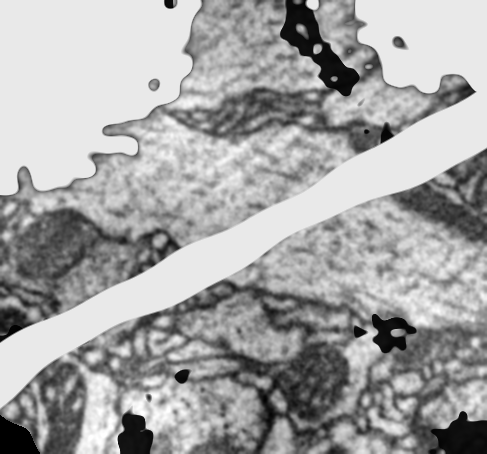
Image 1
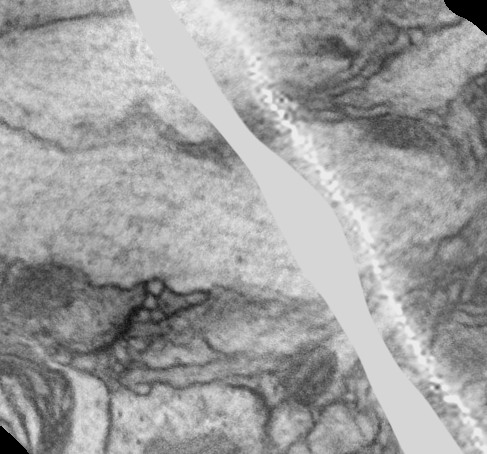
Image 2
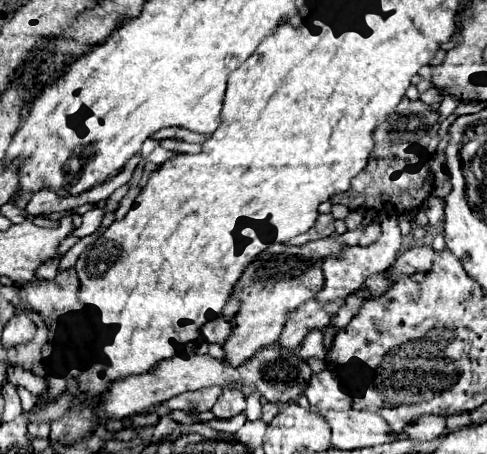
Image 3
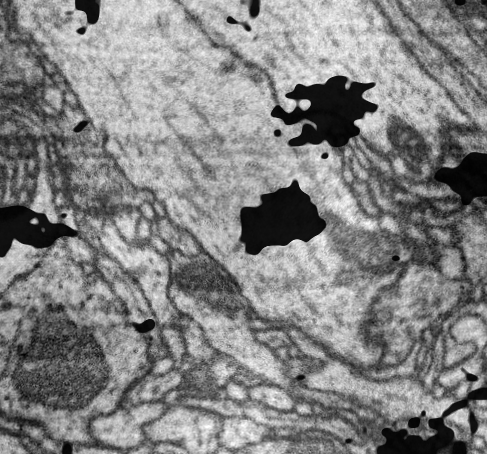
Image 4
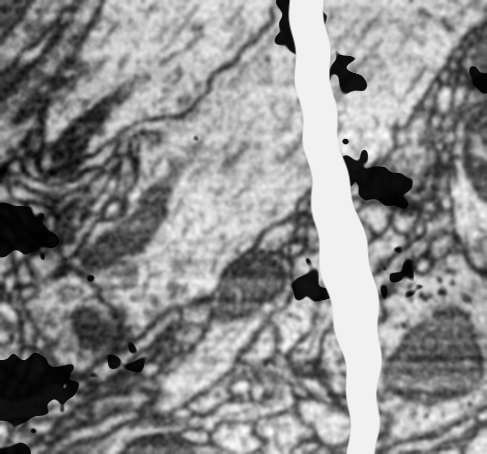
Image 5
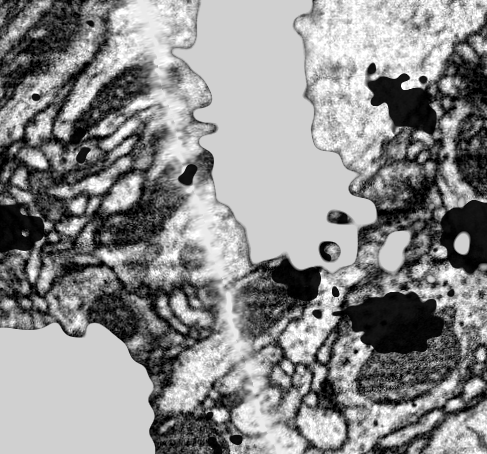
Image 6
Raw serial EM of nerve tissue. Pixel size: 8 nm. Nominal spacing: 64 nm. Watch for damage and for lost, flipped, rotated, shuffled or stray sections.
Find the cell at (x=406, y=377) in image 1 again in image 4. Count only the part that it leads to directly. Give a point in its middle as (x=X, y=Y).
(x=274, y=397)

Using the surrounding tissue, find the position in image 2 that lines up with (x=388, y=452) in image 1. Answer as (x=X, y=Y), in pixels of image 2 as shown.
(x=374, y=435)

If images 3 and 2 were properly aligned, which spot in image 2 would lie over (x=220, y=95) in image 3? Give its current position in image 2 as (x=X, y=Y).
(x=170, y=122)

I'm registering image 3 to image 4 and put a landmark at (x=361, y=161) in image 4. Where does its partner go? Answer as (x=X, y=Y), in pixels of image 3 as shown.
(x=133, y=172)

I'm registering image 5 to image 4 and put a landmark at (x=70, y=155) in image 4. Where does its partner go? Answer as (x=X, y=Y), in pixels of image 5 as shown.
(x=432, y=154)

